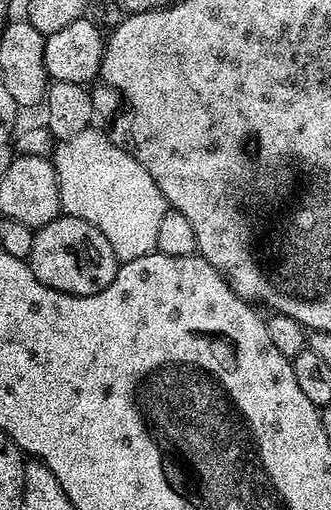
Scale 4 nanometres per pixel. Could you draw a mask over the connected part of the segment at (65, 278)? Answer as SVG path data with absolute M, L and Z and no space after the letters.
M61 213L45 227L35 228L35 232L34 249L30 249L26 262L42 285L71 295L93 295L102 293L114 281L118 266L114 249L110 249L106 233L90 225L90 221Z

